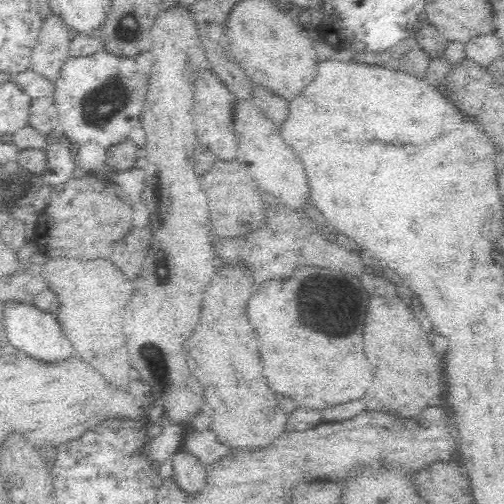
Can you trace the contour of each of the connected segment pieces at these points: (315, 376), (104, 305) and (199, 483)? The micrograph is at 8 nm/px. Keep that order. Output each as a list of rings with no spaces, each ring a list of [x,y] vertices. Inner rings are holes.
[[[270,278],[270,280],[264,280],[262,284],[258,284],[258,288],[256,292],[252,295],[252,298],[248,301],[248,311],[250,312],[250,322],[252,322],[252,326],[256,328],[256,332],[258,332],[258,352],[260,352],[260,368],[262,368],[262,376],[268,380],[268,386],[270,386],[270,390],[274,390],[274,392],[280,392],[280,394],[284,394],[284,396],[288,396],[288,398],[292,398],[292,400],[296,400],[296,402],[300,402],[300,404],[306,404],[306,406],[312,406],[312,408],[316,408],[316,406],[330,406],[330,404],[336,404],[336,402],[346,402],[346,400],[352,400],[352,398],[362,398],[364,396],[364,392],[366,392],[366,388],[370,386],[370,380],[372,380],[372,376],[368,374],[370,372],[370,368],[368,368],[368,364],[366,364],[366,356],[364,356],[364,348],[362,348],[362,334],[360,332],[352,332],[352,334],[348,334],[348,336],[338,336],[338,338],[328,338],[328,334],[324,334],[324,332],[318,332],[318,330],[310,330],[310,328],[306,328],[306,326],[302,326],[302,322],[300,322],[300,312],[298,312],[298,298],[296,298],[296,284],[294,284],[294,280],[286,280],[286,278]],[[348,376],[364,376],[364,378],[370,378],[370,380],[354,380],[354,378],[348,378]]]
[[[46,258],[44,274],[48,266],[50,288],[60,298],[58,318],[62,320],[64,332],[72,342],[72,358],[84,358],[84,368],[98,368],[102,376],[118,380],[122,384],[128,378],[130,358],[126,352],[126,338],[122,332],[124,306],[130,300],[134,282],[120,272],[108,258]]]
[[[180,449],[173,454],[172,462],[172,474],[187,494],[204,486],[204,466],[206,464],[202,464],[194,453]]]

